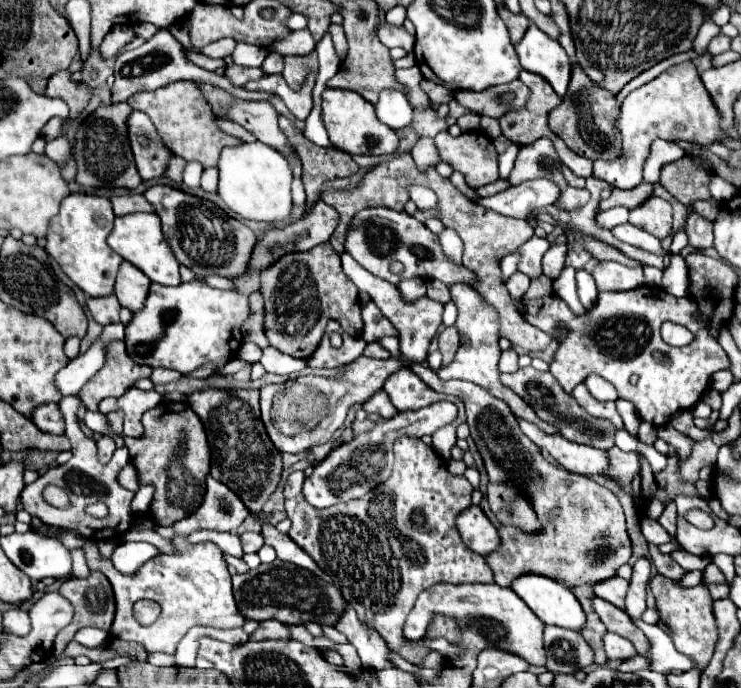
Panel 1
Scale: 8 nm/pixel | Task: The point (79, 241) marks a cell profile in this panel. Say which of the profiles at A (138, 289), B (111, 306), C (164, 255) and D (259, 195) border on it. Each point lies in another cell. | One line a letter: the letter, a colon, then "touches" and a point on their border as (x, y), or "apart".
A: touches (116, 276)
B: touches (100, 295)
C: touches (109, 245)
D: apart

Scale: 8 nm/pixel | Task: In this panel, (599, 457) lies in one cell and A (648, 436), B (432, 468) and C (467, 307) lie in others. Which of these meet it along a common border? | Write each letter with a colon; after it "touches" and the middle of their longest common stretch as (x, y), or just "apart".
A: apart
B: apart
C: touches (536, 425)

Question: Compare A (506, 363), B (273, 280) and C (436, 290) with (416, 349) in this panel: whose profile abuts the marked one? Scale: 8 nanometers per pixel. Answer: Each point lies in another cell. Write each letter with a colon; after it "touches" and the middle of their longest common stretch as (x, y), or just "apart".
A: apart
B: touches (346, 275)
C: touches (435, 299)

